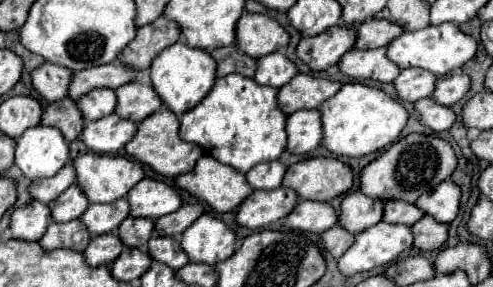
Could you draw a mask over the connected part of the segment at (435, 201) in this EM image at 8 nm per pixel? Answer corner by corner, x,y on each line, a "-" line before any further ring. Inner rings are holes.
446,179
436,189
424,193
416,205
426,213
438,219
440,223
450,223
458,215
462,199
462,189
452,179

